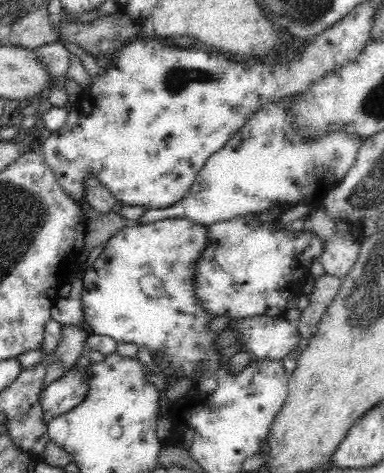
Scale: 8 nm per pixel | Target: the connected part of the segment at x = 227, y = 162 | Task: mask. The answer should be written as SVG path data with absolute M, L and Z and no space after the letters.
M294 92L290 96L268 100L266 104L258 106L258 110L248 116L248 120L230 136L230 140L226 140L224 147L206 160L182 200L168 208L147 210L138 224L151 224L167 219L187 219L207 228L218 222L230 222L248 216L259 217L264 212L270 212L272 207L282 207L285 212L298 204L307 204L310 211L312 207L320 206L325 196L338 188L346 178L358 158L358 152L365 139L362 136L352 137L336 131L303 136L291 118L291 106L301 94L302 92Z

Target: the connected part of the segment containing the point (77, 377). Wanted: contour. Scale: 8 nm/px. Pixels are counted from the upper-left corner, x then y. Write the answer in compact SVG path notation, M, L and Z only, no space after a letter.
M74 369L45 386L41 394L42 421L47 424L70 412L86 396L86 372Z

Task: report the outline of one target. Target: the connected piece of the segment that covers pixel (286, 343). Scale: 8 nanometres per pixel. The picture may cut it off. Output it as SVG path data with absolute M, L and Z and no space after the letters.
M280 316L239 319L229 328L239 332L238 344L250 351L251 360L282 360L301 339L296 326Z

